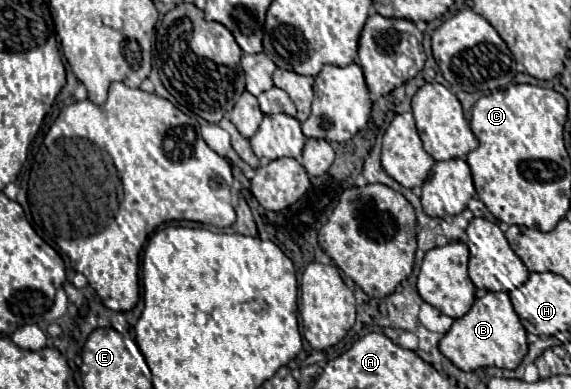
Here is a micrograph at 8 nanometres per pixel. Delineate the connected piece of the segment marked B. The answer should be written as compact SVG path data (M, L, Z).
M486 292L482 298L476 298L470 312L454 320L448 334L440 340L440 352L464 372L474 372L486 366L516 370L528 352L528 342L526 330L512 308L508 294Z

